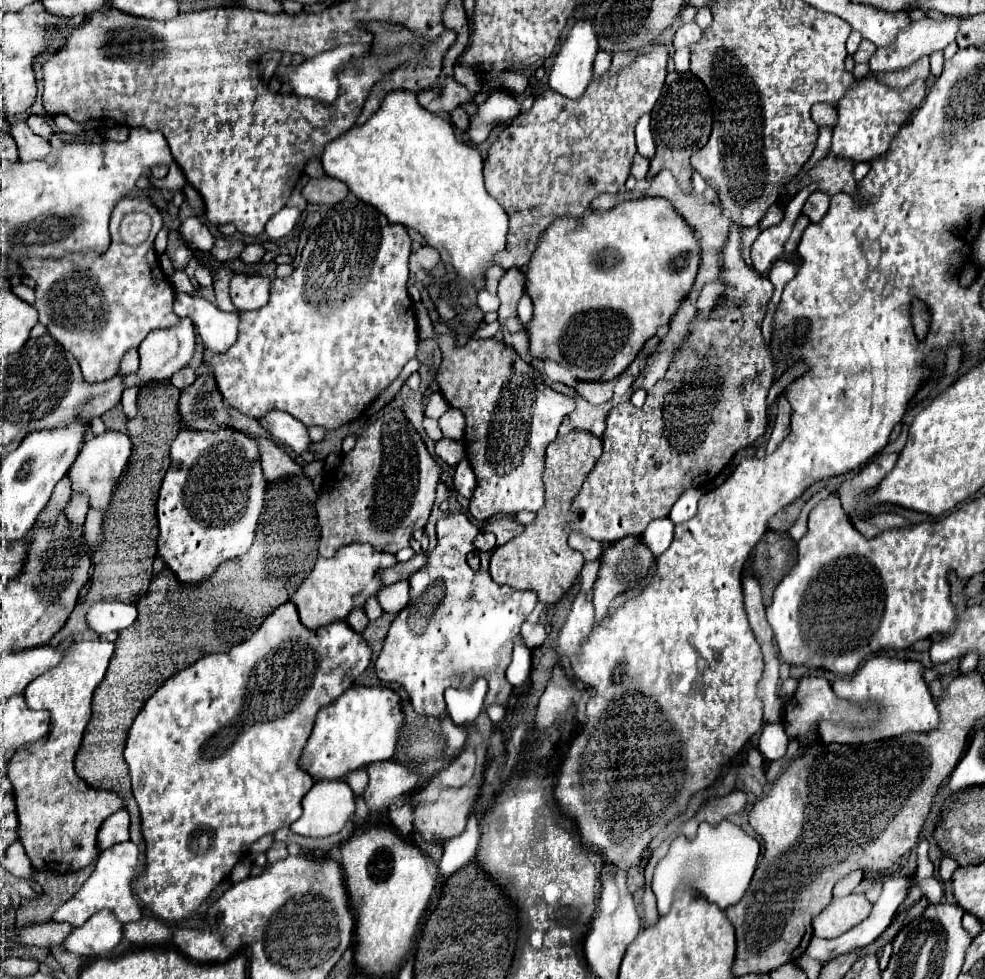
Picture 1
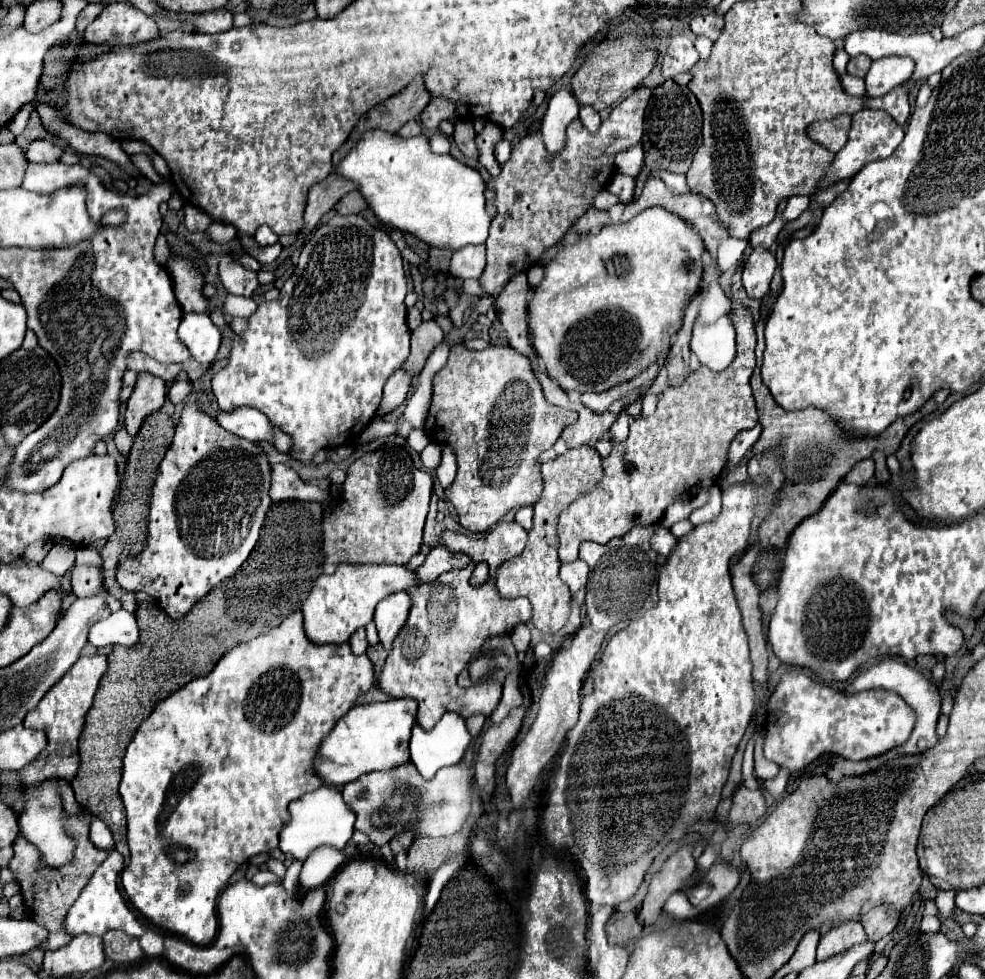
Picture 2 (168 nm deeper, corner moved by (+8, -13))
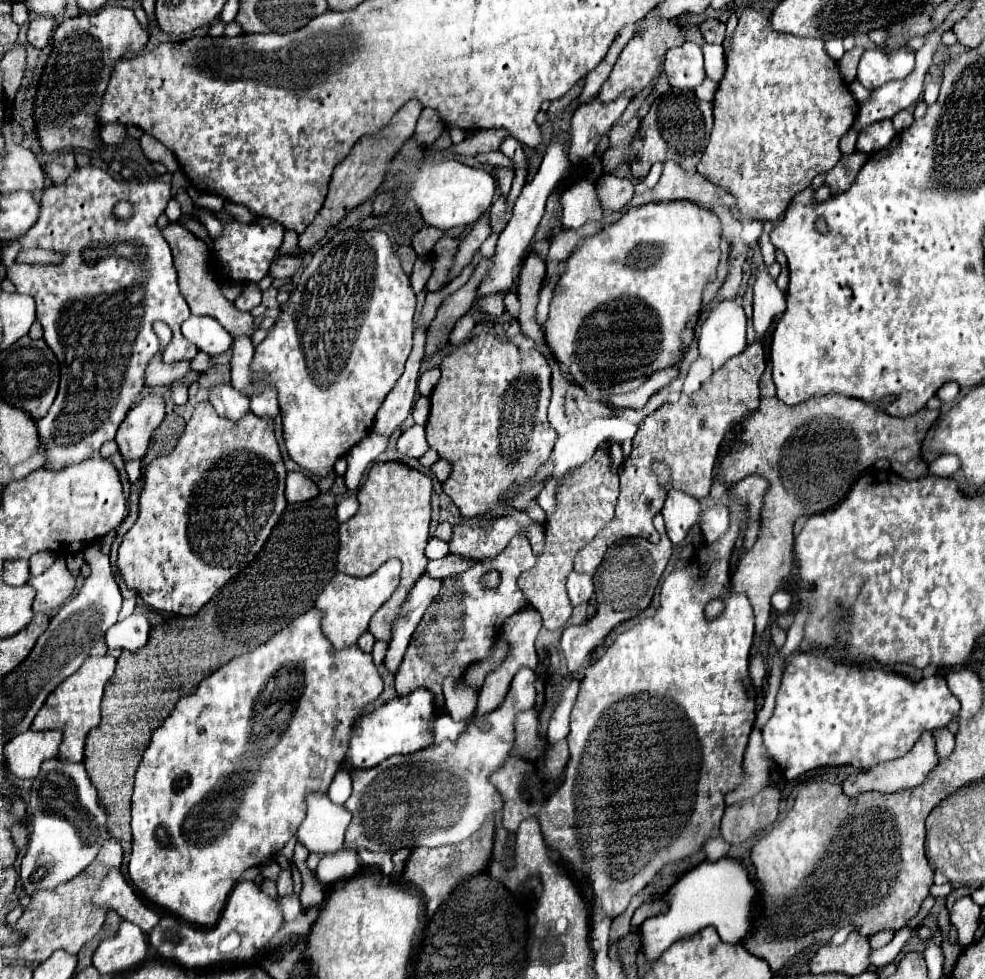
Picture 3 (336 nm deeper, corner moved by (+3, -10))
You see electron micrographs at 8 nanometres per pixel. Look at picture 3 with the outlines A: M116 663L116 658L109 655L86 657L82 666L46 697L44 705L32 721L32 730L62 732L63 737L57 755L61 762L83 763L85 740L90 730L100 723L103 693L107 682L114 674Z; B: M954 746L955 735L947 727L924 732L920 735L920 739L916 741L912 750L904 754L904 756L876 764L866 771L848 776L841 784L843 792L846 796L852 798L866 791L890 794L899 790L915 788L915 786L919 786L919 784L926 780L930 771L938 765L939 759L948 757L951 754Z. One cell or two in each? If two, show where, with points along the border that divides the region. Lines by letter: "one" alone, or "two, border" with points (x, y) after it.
A: one
B: two, border (933, 731), (935, 749), (939, 758)

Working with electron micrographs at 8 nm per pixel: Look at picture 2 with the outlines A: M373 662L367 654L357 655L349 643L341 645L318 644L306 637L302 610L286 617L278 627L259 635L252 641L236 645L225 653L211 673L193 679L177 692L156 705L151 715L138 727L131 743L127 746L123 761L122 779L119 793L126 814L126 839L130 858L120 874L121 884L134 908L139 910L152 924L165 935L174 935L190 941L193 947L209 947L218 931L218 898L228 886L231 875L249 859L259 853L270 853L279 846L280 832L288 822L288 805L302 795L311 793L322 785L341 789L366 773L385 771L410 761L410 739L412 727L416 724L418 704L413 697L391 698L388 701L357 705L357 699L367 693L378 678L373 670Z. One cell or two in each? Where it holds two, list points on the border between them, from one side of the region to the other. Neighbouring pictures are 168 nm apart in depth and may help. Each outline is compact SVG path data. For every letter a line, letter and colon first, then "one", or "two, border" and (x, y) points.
A: two, border (356, 704), (336, 721), (318, 746), (314, 760), (314, 770), (324, 783)

